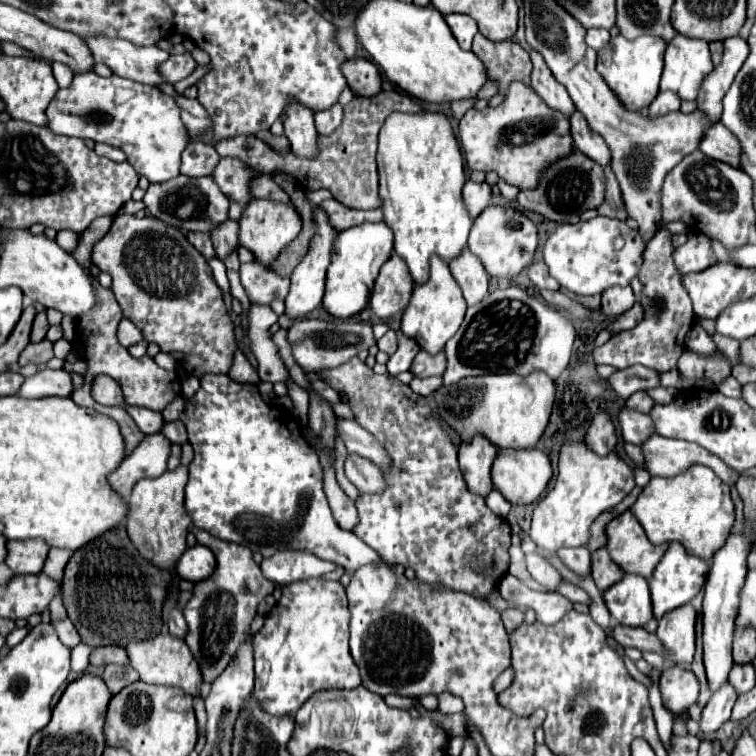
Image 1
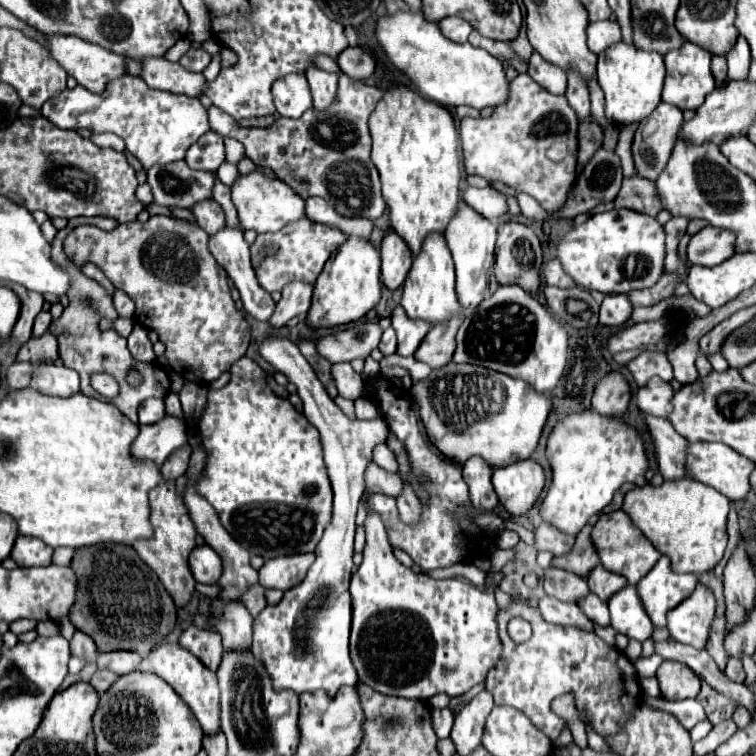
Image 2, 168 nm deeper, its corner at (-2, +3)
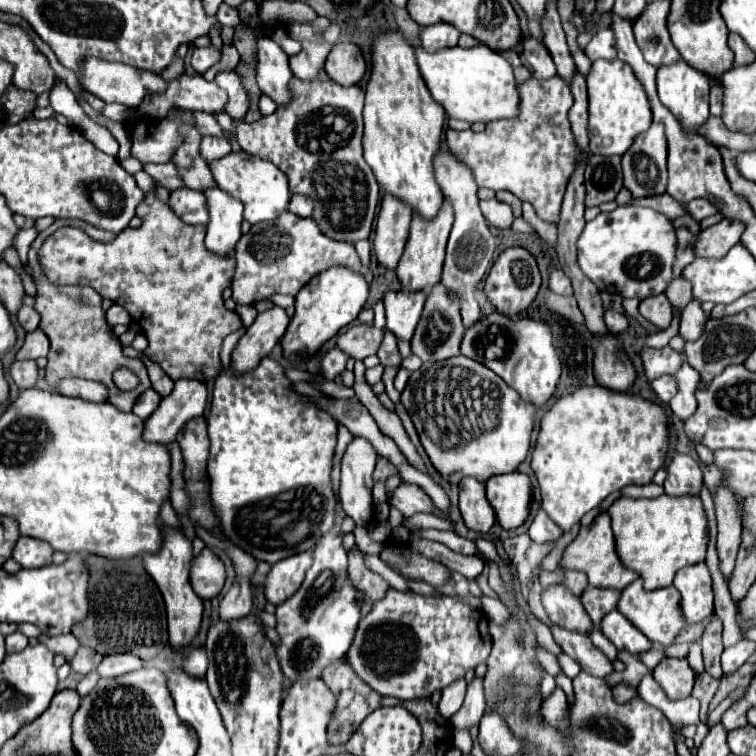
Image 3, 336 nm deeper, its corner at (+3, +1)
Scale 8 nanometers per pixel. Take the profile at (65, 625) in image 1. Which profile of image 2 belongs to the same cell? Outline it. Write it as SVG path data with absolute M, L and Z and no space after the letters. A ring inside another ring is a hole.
M74 632L72 640L70 640L70 650L72 650L72 656L84 656L88 662L94 662L96 660L96 644L94 640L90 640L90 636L86 636L84 632Z

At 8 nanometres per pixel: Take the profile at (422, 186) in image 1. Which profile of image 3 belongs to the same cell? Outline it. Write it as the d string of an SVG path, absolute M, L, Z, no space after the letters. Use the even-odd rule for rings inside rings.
M381 32L373 38L371 76L365 88L363 148L381 188L407 202L417 214L433 218L441 208L441 188L435 182L433 156L441 144L445 110L437 104L421 78L413 46L397 32Z

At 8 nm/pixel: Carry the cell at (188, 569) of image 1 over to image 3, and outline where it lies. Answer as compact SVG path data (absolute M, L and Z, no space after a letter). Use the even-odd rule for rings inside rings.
M205 548L191 564L191 586L203 600L211 600L219 596L225 584L225 566L223 562Z

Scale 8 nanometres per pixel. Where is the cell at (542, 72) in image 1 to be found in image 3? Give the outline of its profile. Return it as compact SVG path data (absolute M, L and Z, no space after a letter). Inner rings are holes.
M537 38L523 40L519 58L521 58L523 66L533 74L533 78L547 80L547 78L553 78L557 74L553 60L549 58L549 50L545 50L545 44L537 42Z

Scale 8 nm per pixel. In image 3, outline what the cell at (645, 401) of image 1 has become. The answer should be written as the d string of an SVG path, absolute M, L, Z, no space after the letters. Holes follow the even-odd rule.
M671 374L653 380L651 388L655 390L655 394L659 396L659 400L661 400L663 406L669 406L669 400L677 394L677 382L675 382L675 378Z

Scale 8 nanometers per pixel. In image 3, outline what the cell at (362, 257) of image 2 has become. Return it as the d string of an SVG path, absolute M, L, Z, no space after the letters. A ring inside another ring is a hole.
M335 266L321 274L317 274L311 282L307 282L299 294L295 296L295 314L289 322L287 332L281 338L283 356L291 360L291 354L315 356L317 350L333 338L343 326L353 322L361 312L365 300L369 296L369 286L361 274L355 274L349 268Z

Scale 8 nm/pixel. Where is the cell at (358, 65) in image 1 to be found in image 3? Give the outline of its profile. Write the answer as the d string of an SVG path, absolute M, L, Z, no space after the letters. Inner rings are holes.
M343 42L331 48L323 68L333 82L341 86L353 86L363 78L367 66L365 66L359 46L351 42Z

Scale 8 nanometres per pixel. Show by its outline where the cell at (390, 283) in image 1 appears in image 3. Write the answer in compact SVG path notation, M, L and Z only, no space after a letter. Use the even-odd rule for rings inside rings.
M385 194L381 200L381 210L375 226L373 248L379 264L385 268L395 268L409 234L409 224L413 218L413 210L405 206L405 202L397 202L391 194Z

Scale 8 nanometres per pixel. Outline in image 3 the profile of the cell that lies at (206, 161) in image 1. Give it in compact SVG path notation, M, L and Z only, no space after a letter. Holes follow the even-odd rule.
M205 136L201 140L201 156L211 162L217 158L223 158L225 154L231 152L231 144L225 138L213 138L213 136Z

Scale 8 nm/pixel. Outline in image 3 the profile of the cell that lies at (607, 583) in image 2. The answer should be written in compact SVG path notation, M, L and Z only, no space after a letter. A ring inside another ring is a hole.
M589 586L583 596L581 596L581 604L585 606L585 612L589 614L589 618L593 620L595 626L601 624L601 618L605 614L609 614L609 610L615 610L617 602L619 602L619 594L617 590L611 588L593 588Z

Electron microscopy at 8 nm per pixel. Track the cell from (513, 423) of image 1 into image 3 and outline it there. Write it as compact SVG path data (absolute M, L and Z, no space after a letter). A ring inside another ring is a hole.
M463 354L441 362L423 362L419 370L411 372L401 392L401 404L407 408L431 464L445 482L459 484L465 476L487 482L495 474L515 472L529 452L535 408L523 402L487 366Z

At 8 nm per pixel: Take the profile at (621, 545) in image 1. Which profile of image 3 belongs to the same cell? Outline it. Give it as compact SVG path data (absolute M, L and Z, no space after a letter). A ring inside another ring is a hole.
M601 514L595 518L595 522L589 528L581 528L577 538L563 550L563 556L559 560L559 568L569 568L569 570L581 570L589 578L589 586L595 588L615 588L623 590L629 586L637 574L627 570L617 552L615 552L615 542L613 542L613 532L611 532L611 518L607 514Z

